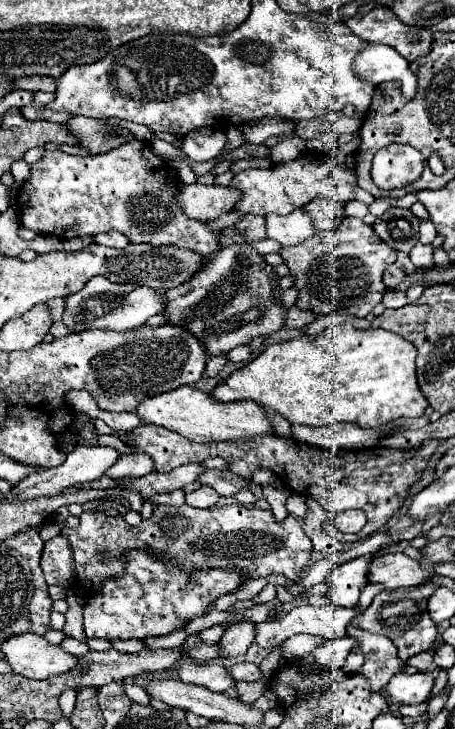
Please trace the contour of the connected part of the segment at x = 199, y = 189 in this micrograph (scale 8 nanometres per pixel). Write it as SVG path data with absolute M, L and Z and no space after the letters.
M184 185L178 193L178 203L184 213L198 221L212 221L222 213L228 213L236 207L242 193L240 189L222 187L222 185Z

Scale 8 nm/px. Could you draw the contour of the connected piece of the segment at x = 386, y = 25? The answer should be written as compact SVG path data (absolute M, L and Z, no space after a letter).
M384 5L346 19L346 25L354 35L368 43L384 43L394 47L402 57L408 57L408 61L428 55L432 49L430 29L400 23L400 19L396 19L396 15Z

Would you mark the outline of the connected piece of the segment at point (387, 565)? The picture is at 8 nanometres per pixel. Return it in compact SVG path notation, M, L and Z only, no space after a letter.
M388 553L374 557L368 571L368 583L382 585L384 589L412 587L428 579L430 575L420 569L418 561L406 557L404 553Z

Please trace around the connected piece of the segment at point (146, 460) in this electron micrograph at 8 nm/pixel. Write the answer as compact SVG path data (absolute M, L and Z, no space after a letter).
M128 453L128 455L120 455L106 475L110 479L124 479L124 477L144 477L152 471L154 471L154 463L148 455Z

